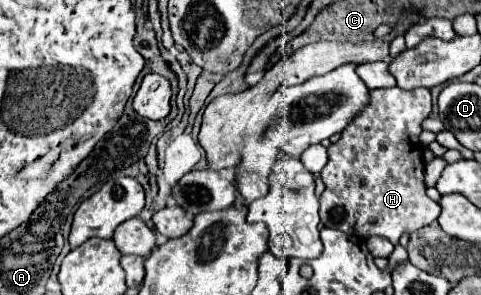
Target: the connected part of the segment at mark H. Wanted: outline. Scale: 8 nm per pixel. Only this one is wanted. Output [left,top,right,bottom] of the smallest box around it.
[320,87,440,245]

